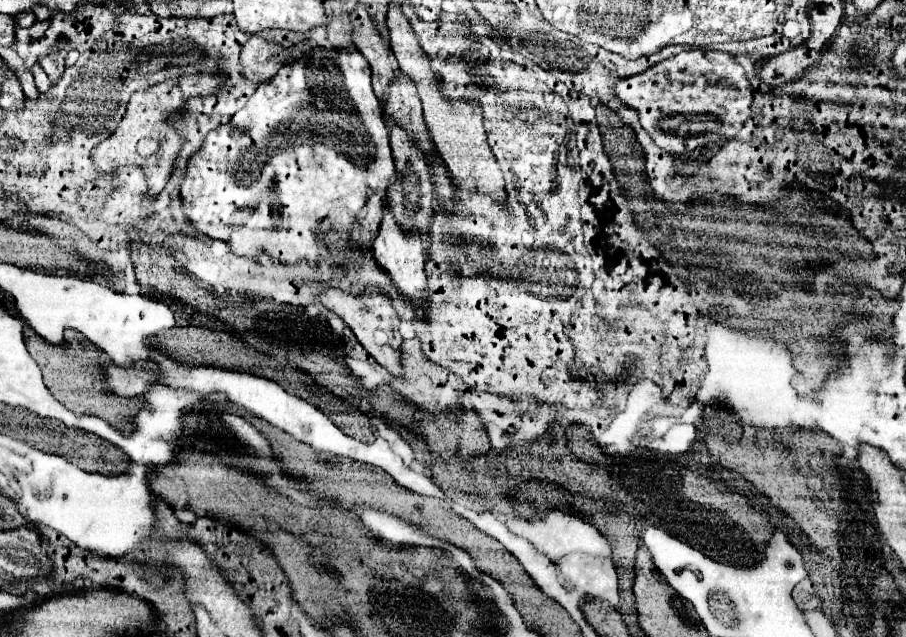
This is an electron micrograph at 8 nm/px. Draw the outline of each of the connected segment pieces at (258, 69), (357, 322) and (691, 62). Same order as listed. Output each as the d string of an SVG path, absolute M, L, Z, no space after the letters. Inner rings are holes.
M252 37L243 46L240 54L242 77L254 81L256 85L266 83L284 63L290 63L290 59L298 59L298 55L290 53L290 49L276 47L261 38Z
M324 289L320 293L320 301L334 311L340 319L344 319L344 323L354 331L354 335L358 337L358 341L364 345L364 349L386 369L390 371L394 377L402 377L402 363L400 363L400 355L402 355L402 335L398 331L400 321L392 309L392 301L378 289L370 289L368 293L360 295L360 297L352 297L342 293L340 289Z
M682 51L670 59L656 63L644 73L626 77L612 87L614 95L630 109L636 109L640 115L640 125L652 137L652 141L672 155L682 155L706 145L726 145L736 139L738 131L750 117L750 103L754 97L754 85L748 81L746 71L730 53L724 51ZM674 117L694 117L694 123L674 123Z

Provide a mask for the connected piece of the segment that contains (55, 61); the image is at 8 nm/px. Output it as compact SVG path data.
M54 53L54 55L50 55L50 57L44 57L42 61L40 61L40 65L42 65L42 69L48 73L48 77L50 77L50 81L52 83L58 83L60 79L62 79L62 73L64 73L64 57L60 57L60 53Z

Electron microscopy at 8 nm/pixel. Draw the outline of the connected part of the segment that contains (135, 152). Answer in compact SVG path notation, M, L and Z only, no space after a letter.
M180 75L164 83L158 83L148 91L136 91L130 97L130 103L118 129L102 145L92 149L92 161L96 165L96 171L104 177L110 177L120 165L138 165L146 173L148 199L156 199L170 177L172 163L182 143L182 137L176 135L174 127L168 123L168 117L186 99L196 95L212 95L214 91L218 91L224 79L224 75Z

